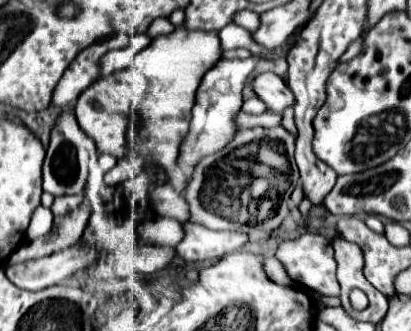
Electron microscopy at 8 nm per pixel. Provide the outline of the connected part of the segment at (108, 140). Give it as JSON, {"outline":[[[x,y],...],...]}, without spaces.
{"outline":[[[135,68],[113,72],[109,76],[99,78],[93,86],[89,86],[75,104],[75,116],[81,126],[81,130],[93,138],[99,152],[107,152],[115,158],[123,158],[127,152],[127,132],[131,122],[131,112],[139,106],[139,102],[147,94],[147,80],[143,74],[139,74]]]}

